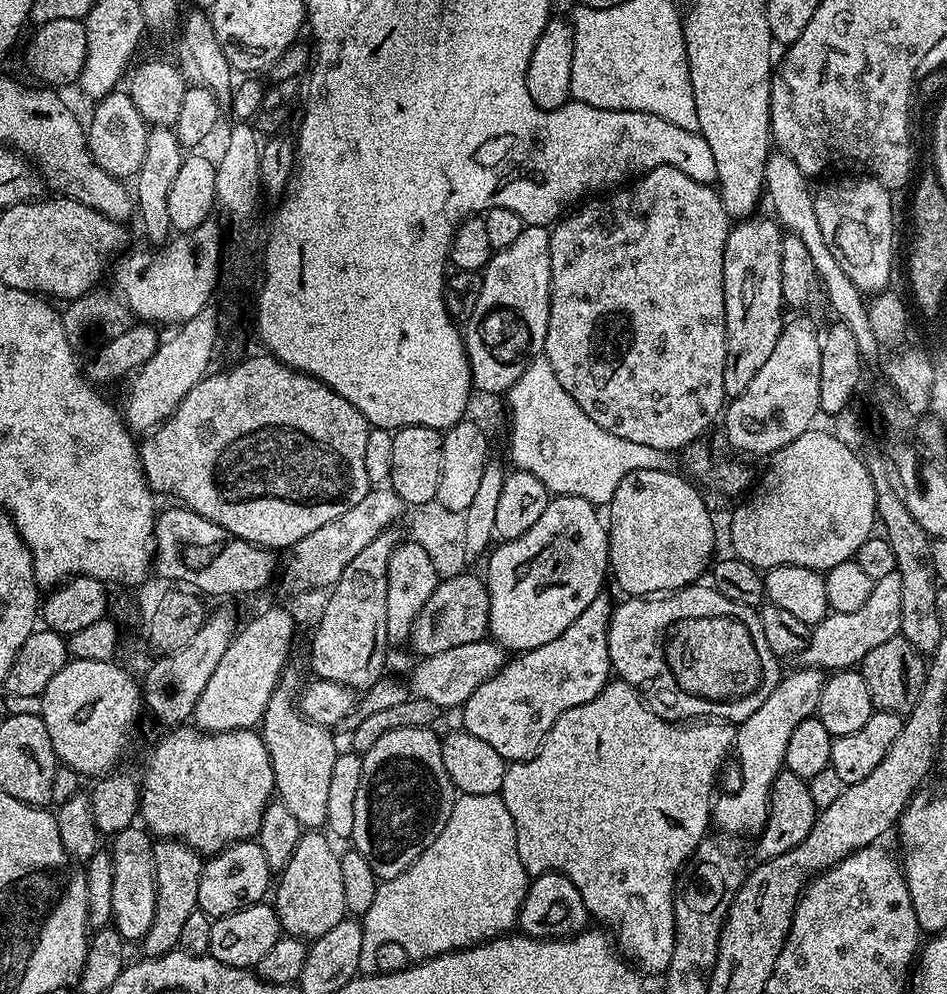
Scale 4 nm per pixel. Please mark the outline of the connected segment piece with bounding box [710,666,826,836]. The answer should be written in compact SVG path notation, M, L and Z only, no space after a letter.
M800 666L797 672L781 675L778 686L746 718L734 732L734 756L740 759L740 785L733 796L724 796L712 805L711 823L716 824L724 832L732 836L748 836L759 834L764 828L770 806L770 790L774 786L774 778L785 771L784 759L786 746L790 743L790 734L798 722L815 717L818 698L822 698L822 686L826 679L825 673L819 668Z

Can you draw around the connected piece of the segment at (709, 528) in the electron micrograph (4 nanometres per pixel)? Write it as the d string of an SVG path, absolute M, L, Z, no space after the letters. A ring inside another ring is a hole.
M636 470L622 478L614 490L613 500L606 505L610 576L611 579L612 576L616 579L616 584L625 592L625 597L652 598L657 594L677 592L679 588L697 583L713 559L716 528L712 525L708 504L700 497L699 490L680 476L679 471Z

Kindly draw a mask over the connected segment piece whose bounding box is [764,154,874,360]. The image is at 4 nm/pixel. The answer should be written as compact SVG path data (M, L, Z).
M772 154L768 157L767 168L764 171L764 184L765 193L772 202L777 221L791 235L798 236L805 243L806 250L809 251L810 258L813 259L817 279L821 282L822 288L826 290L828 302L837 315L836 318L853 331L861 357L868 360L868 344L872 344L874 330L868 332L870 318L867 305L861 291L844 274L844 270L839 267L834 254L824 240L816 218L812 188L808 186L809 179L788 156Z

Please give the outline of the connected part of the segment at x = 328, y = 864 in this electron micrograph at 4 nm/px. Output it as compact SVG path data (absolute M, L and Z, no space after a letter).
M305 831L298 846L294 846L290 862L279 873L277 880L280 881L274 884L274 907L281 929L287 935L296 936L305 942L316 940L329 930L334 930L338 922L346 919L348 912L346 894L342 890L340 852L332 849L331 843L333 841L323 831Z

